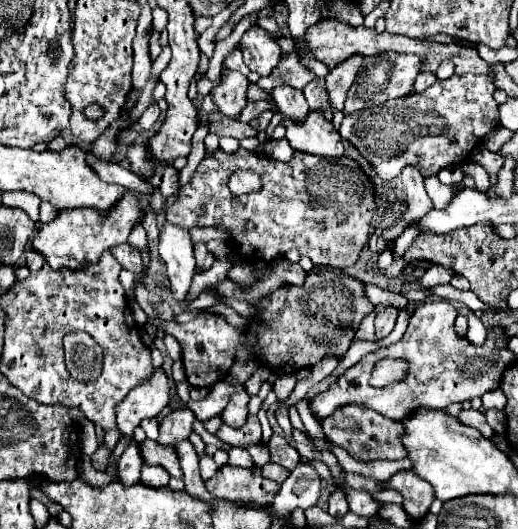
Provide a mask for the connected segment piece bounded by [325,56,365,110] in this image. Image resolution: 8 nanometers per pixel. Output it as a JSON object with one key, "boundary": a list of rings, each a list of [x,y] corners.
{"boundary":[[[351,56],[349,60],[345,60],[345,64],[337,64],[329,72],[329,76],[325,78],[329,100],[331,100],[331,106],[335,110],[343,110],[343,102],[347,98],[347,90],[351,88],[359,68],[363,66],[363,60],[365,60],[365,56]]]}

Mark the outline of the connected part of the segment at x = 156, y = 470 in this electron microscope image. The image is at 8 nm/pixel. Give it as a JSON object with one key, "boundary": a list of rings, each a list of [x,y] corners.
{"boundary":[[[147,464],[141,468],[141,484],[151,488],[161,488],[161,486],[167,486],[167,482],[169,482],[169,474],[165,472],[165,468],[147,466]]]}

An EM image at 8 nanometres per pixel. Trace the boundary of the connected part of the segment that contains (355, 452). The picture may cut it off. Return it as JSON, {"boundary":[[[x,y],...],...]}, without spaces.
{"boundary":[[[347,404],[345,408],[337,408],[331,416],[327,416],[323,422],[325,436],[335,442],[337,446],[345,448],[351,456],[359,460],[401,460],[405,458],[405,448],[401,444],[401,424],[395,420],[389,420],[381,416],[379,412],[373,412],[371,408],[365,408],[361,404]]]}

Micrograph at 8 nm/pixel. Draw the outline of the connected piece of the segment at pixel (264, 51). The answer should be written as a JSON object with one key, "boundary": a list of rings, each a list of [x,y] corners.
{"boundary":[[[253,24],[241,38],[239,44],[243,52],[243,60],[251,72],[267,76],[281,58],[281,48],[275,38],[263,30],[259,24]]]}

